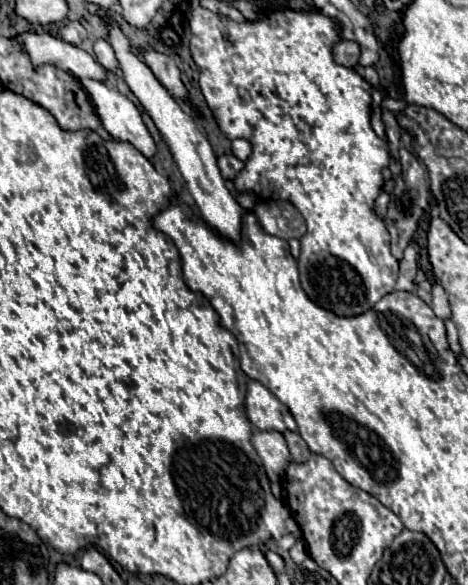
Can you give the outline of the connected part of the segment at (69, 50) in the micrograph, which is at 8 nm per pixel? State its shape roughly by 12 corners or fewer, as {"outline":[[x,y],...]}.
{"outline":[[48,33],[18,41],[34,65],[52,63],[78,79],[108,79],[92,55]]}

